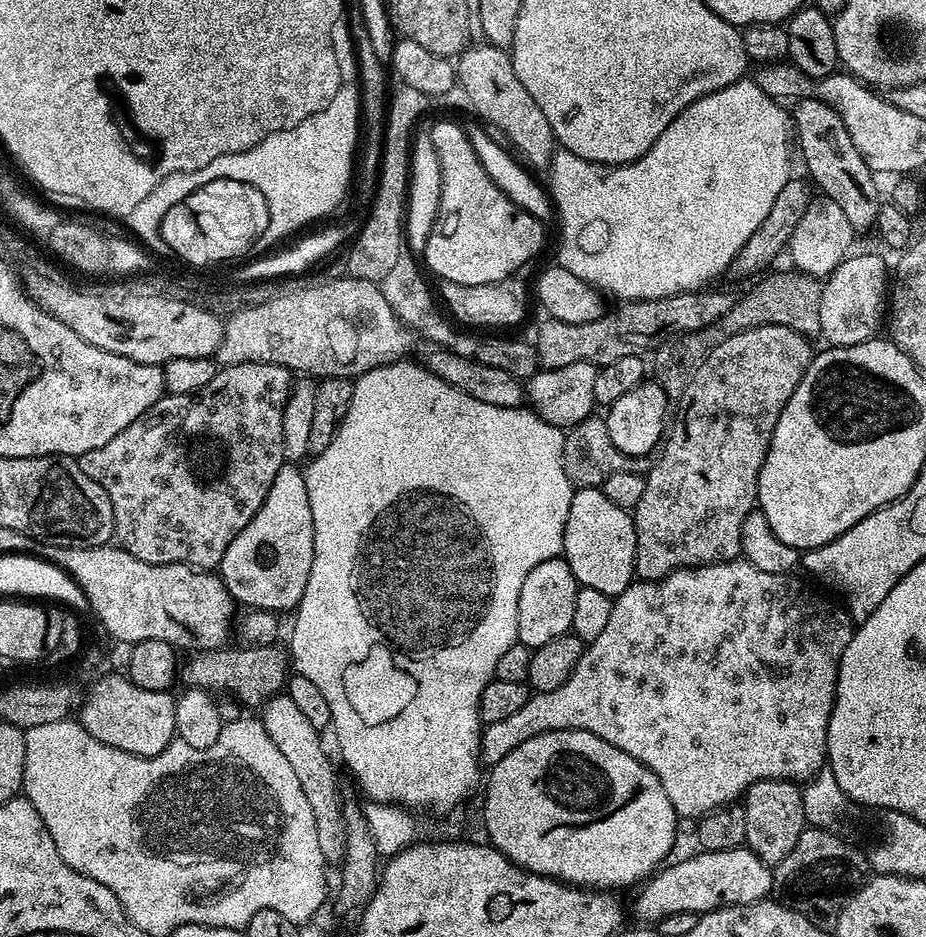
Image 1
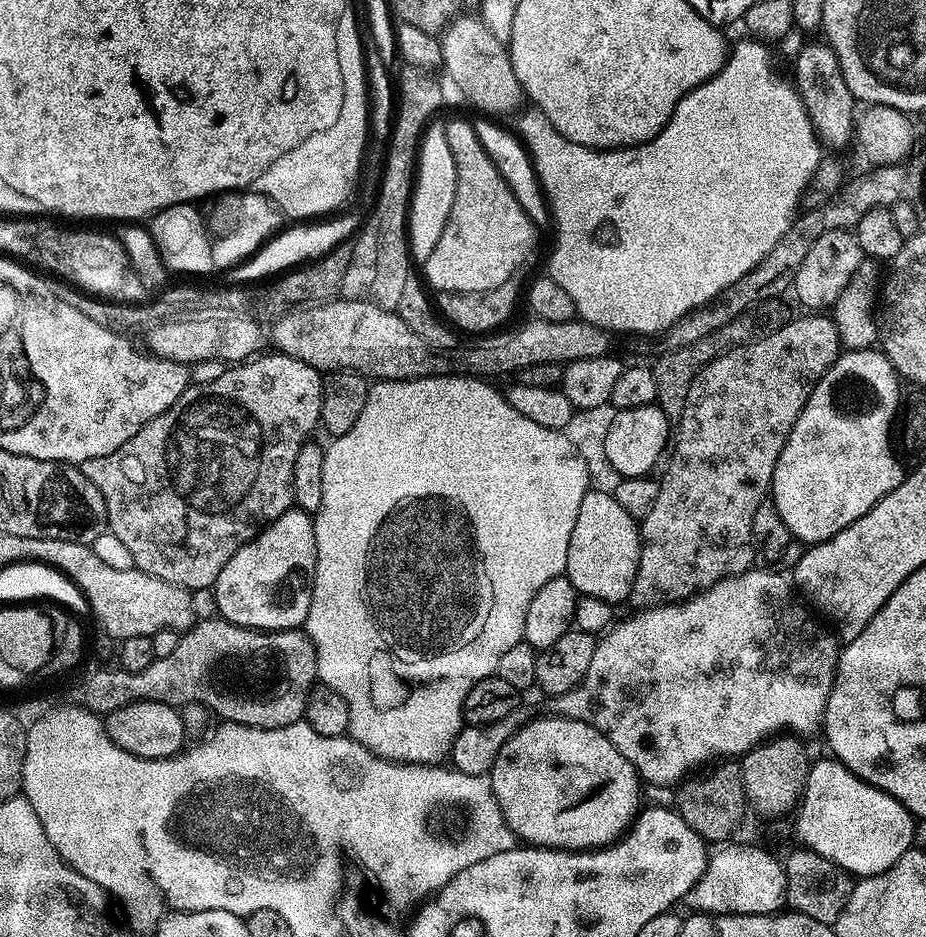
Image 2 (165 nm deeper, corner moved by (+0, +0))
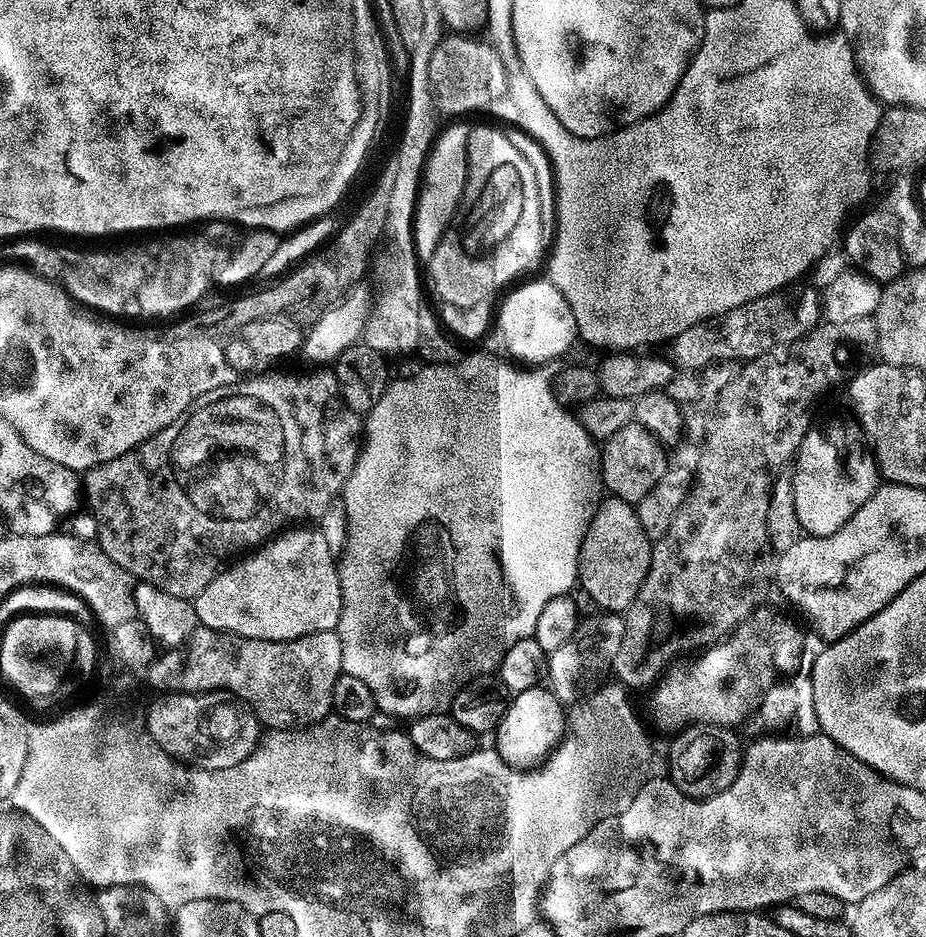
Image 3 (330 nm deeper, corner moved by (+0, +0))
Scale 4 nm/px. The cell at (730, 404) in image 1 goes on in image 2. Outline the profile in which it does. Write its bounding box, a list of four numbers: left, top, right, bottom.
[627,314,842,610]

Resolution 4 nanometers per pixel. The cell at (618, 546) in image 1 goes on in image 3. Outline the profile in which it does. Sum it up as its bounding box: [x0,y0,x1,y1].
[578,494,653,613]

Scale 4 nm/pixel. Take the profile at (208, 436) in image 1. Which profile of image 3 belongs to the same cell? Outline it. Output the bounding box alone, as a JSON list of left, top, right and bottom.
[82,366,362,601]

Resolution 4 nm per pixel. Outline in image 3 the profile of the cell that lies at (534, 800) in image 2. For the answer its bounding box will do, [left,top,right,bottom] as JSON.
[494,686,566,770]

